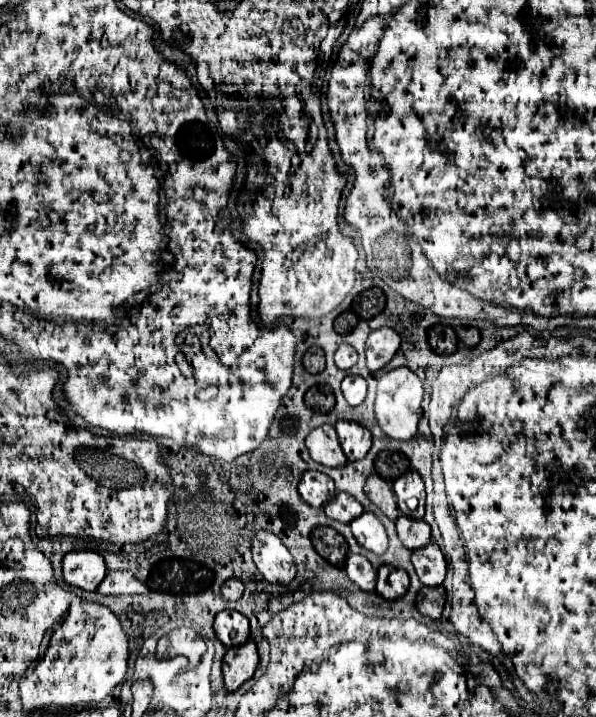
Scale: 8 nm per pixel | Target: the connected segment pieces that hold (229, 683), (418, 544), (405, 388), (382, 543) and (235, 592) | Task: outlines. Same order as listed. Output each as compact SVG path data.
M253 641L227 649L223 657L225 689L227 691L239 689L247 679L253 677L257 665L259 665L259 655L257 655L257 647Z
M399 517L397 521L397 533L399 533L399 539L401 543L407 547L407 549L421 549L423 545L427 545L429 541L429 535L431 535L431 529L429 525L419 519L419 521L411 521L411 517Z
M397 367L383 373L377 385L377 399L375 399L377 425L387 437L397 441L409 441L417 433L421 401L423 401L423 383L409 367Z
M363 513L355 521L351 521L353 537L357 543L377 555L381 555L387 549L387 533L383 523L373 513Z
M233 577L233 579L229 579L229 581L223 583L221 593L223 593L223 597L225 597L227 601L237 601L237 599L243 595L243 583Z

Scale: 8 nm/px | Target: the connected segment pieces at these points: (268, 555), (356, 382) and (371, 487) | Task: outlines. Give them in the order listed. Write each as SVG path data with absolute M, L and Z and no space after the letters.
M257 531L253 537L253 561L271 583L289 583L295 577L295 563L283 541L271 531Z
M347 375L341 383L343 387L343 395L347 399L349 405L361 405L365 401L365 395L367 395L367 383L363 377L359 375Z
M377 473L369 475L369 479L365 483L365 493L389 519L399 517L399 507L397 507L397 501L395 501L393 485L387 483L385 479L381 479Z

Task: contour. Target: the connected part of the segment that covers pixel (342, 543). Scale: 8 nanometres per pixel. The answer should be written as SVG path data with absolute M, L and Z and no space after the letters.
M315 527L311 531L311 541L317 553L333 563L335 567L343 567L347 559L347 541L343 535L331 527Z

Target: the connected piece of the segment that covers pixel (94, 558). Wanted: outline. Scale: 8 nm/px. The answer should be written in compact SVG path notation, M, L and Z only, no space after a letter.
M71 551L63 557L63 575L69 585L97 591L107 575L107 567L103 557L95 551Z

